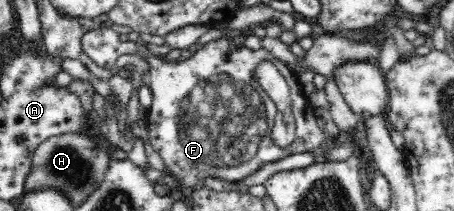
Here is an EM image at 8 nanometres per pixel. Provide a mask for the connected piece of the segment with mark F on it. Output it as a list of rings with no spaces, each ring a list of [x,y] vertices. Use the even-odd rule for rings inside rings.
[[[107,27],[93,29],[81,38],[83,51],[101,68],[118,71],[117,60],[124,54],[135,56],[139,62],[143,62],[137,69],[139,76],[150,76],[150,89],[152,92],[152,103],[147,109],[146,123],[147,134],[150,145],[159,153],[165,161],[166,173],[171,174],[186,191],[194,189],[203,184],[205,178],[214,176],[221,180],[240,181],[247,178],[253,172],[257,172],[261,166],[268,162],[277,162],[287,158],[290,154],[314,151],[324,141],[333,141],[334,146],[341,143],[342,137],[333,137],[322,133],[316,122],[314,107],[308,97],[303,93],[299,82],[299,76],[281,60],[278,60],[264,48],[251,50],[247,46],[231,46],[231,40],[225,34],[218,34],[206,38],[203,45],[187,60],[180,59],[179,62],[168,62],[163,51],[154,51],[151,36],[147,33],[133,31],[129,34],[129,40],[122,42],[120,34]],[[261,62],[271,62],[281,75],[288,81],[291,89],[291,104],[294,116],[298,122],[295,140],[286,147],[277,146],[271,138],[271,131],[275,120],[274,100],[265,92],[265,89],[254,77],[254,70],[259,68]]]

